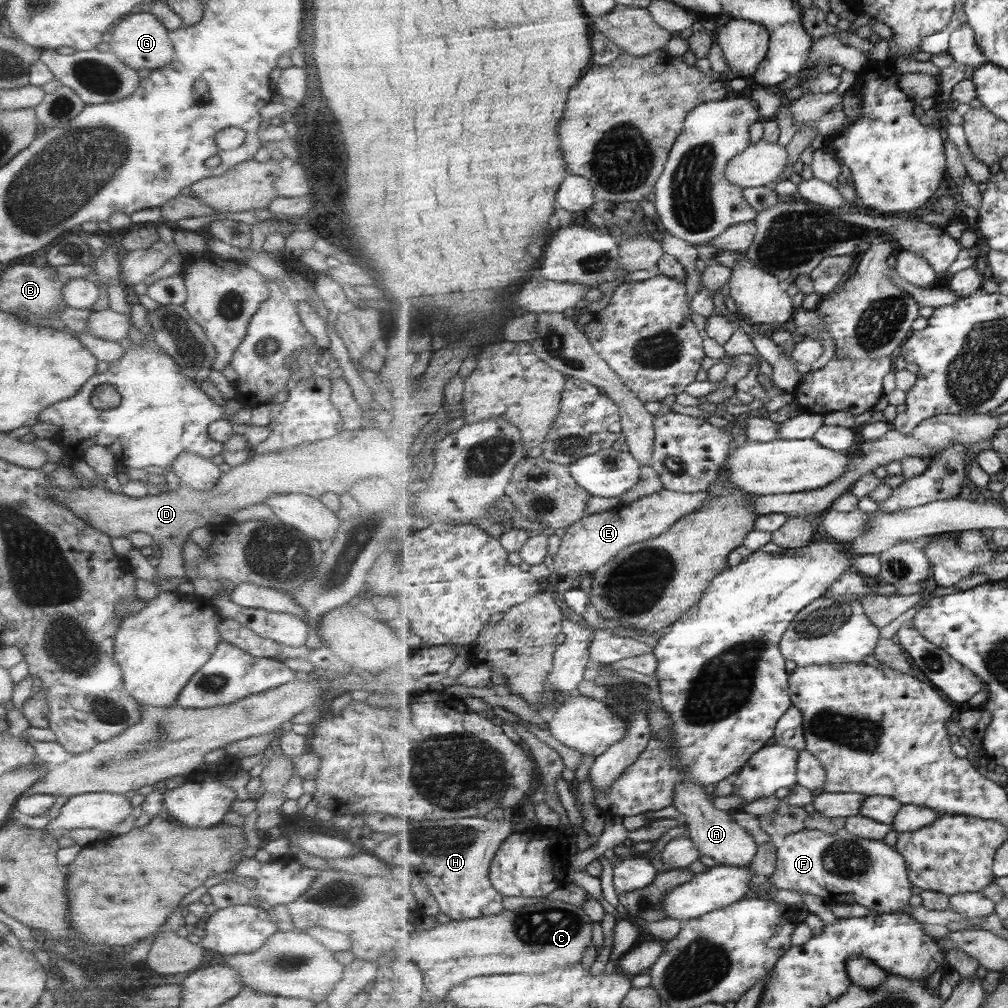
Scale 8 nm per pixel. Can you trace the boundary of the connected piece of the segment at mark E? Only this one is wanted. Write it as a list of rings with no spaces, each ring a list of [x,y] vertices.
[[[663,489],[657,494],[644,496],[629,504],[621,504],[609,511],[587,515],[564,530],[553,570],[561,578],[568,578],[579,572],[593,575],[605,564],[613,561],[623,549],[650,538],[657,538],[666,533],[678,520],[696,513],[710,496],[709,491],[687,494]]]

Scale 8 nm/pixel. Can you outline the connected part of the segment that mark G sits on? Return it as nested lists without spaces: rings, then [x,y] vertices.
[[[140,10],[138,13],[133,13],[123,17],[121,21],[112,26],[109,31],[111,38],[107,42],[108,48],[125,66],[133,70],[145,68],[145,70],[155,70],[165,67],[173,60],[173,51],[171,41],[168,37],[168,31],[151,13]]]

